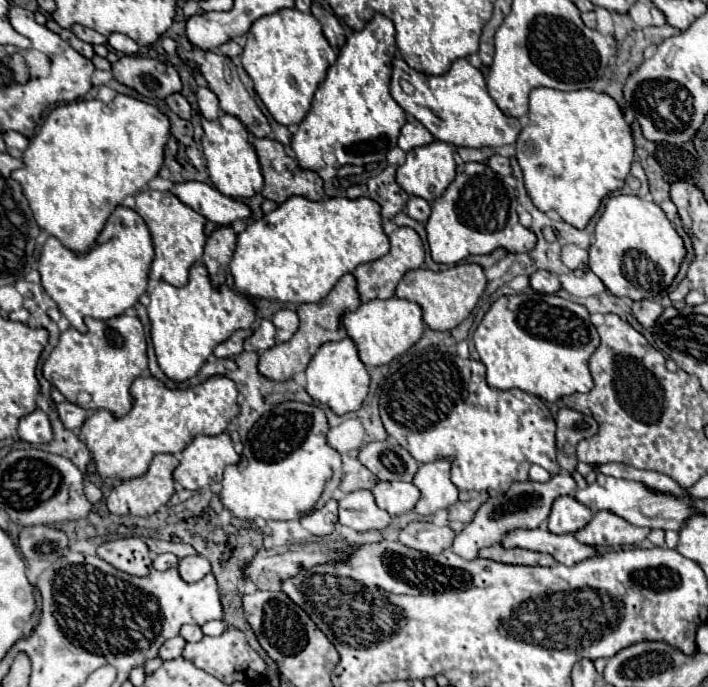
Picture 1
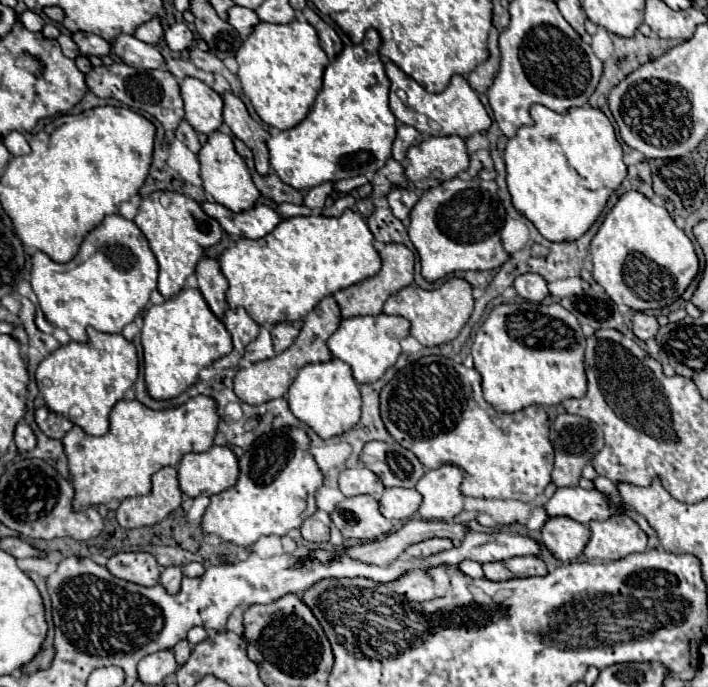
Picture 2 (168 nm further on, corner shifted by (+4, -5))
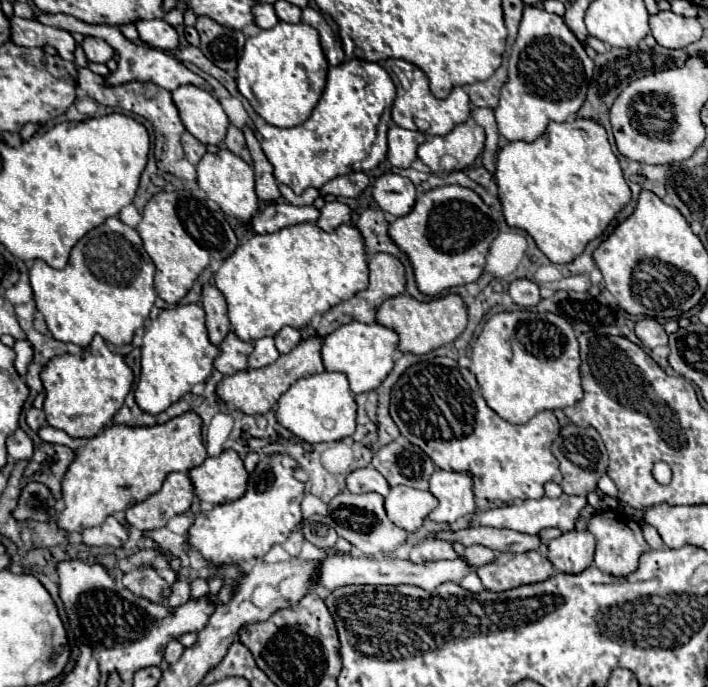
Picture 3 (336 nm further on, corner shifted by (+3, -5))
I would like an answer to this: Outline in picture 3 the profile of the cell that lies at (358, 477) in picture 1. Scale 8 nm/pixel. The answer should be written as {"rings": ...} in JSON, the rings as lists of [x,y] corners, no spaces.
{"rings":[[[371,465],[347,473],[345,481],[347,481],[347,489],[351,493],[379,493],[383,497],[387,497],[387,493],[389,493],[389,485],[387,485],[385,477]]]}

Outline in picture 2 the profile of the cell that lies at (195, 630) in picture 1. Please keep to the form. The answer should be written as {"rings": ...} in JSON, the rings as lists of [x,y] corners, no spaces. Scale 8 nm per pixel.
{"rings":[[[186,639],[178,641],[172,651],[174,651],[174,657],[176,657],[176,663],[178,663],[178,665],[184,665],[184,661],[190,657],[190,645],[188,645]]]}

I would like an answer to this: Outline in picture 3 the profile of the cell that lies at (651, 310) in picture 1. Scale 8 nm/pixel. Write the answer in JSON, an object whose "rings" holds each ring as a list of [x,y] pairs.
{"rings":[[[647,317],[635,323],[635,335],[639,337],[639,341],[647,347],[653,349],[657,345],[667,345],[667,333],[661,327],[661,323],[657,323],[655,319]]]}

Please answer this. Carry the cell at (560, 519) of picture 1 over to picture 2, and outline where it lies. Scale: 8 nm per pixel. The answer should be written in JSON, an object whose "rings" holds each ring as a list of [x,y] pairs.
{"rings":[[[552,517],[542,527],[542,545],[560,561],[574,561],[590,539],[590,529],[568,517]]]}

